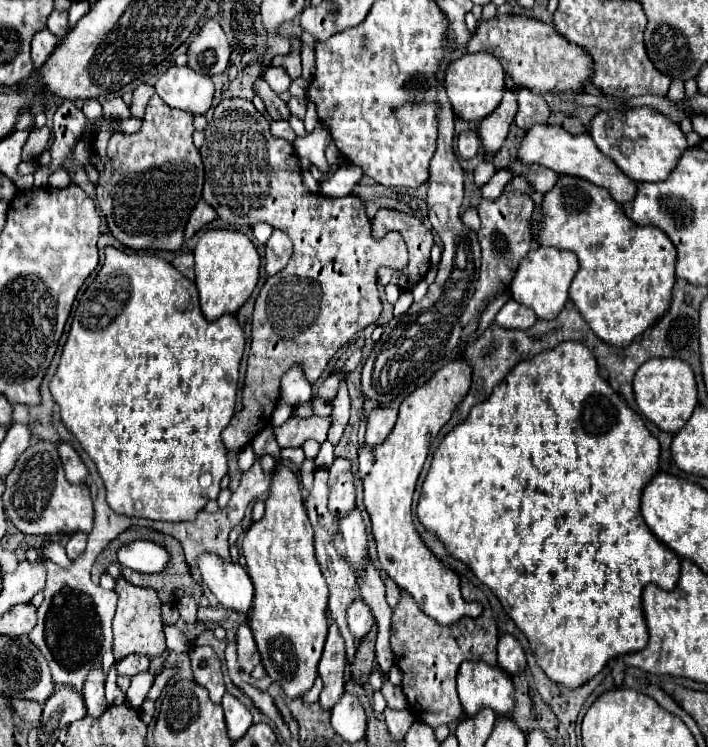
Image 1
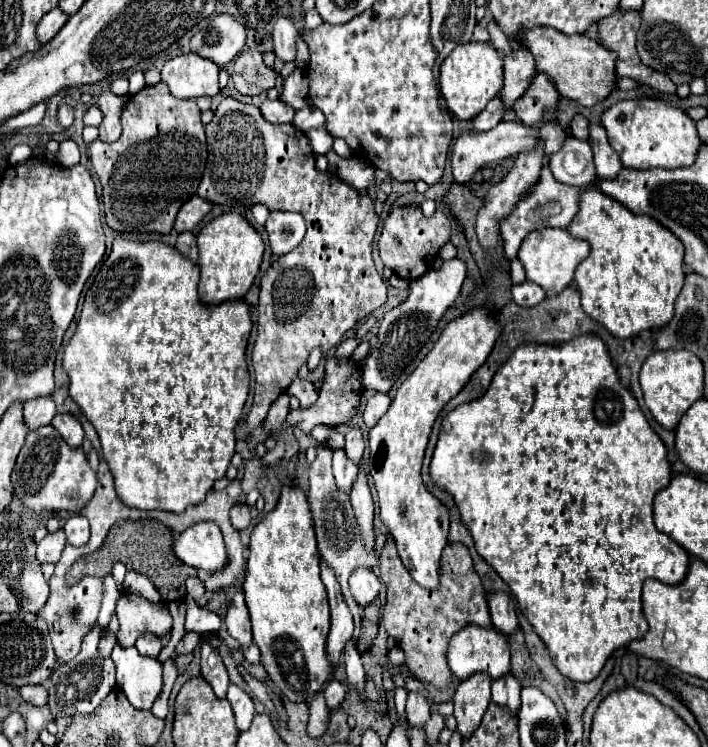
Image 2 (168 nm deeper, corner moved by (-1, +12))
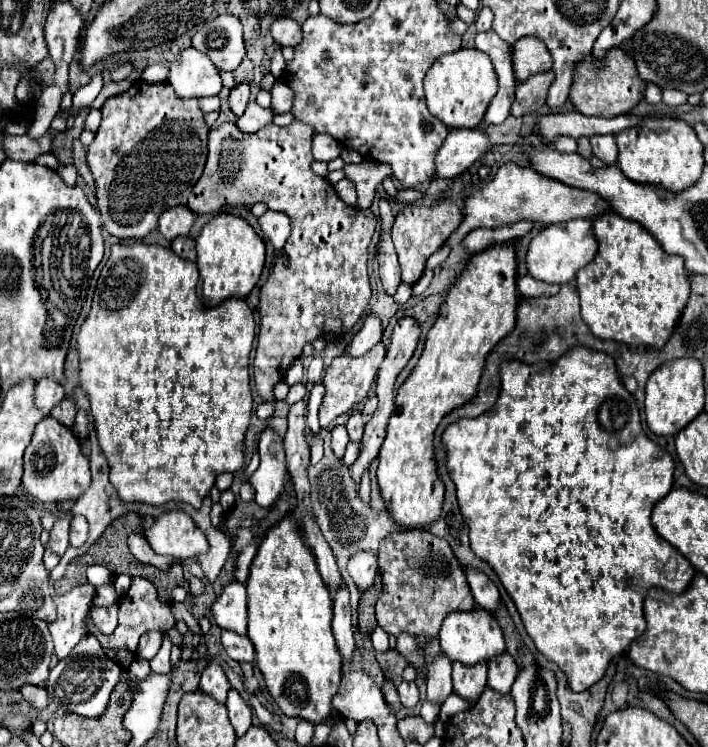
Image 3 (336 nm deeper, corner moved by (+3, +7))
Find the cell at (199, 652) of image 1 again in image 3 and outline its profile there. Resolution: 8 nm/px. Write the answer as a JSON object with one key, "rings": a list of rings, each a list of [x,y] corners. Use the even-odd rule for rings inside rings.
{"rings":[[[209,663],[209,667],[207,667],[207,669],[203,671],[203,675],[201,675],[201,687],[199,687],[199,689],[201,689],[203,693],[211,695],[213,699],[217,699],[219,703],[225,703],[231,685],[229,685],[229,679],[227,679],[227,675],[223,673],[221,665]]]}

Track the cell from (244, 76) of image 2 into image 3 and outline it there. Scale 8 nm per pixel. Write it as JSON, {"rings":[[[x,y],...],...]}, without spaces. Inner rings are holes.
{"rings":[[[247,83],[235,85],[235,87],[231,89],[231,95],[229,95],[229,109],[231,109],[237,117],[243,115],[245,107],[247,107],[247,103],[249,103],[249,89],[251,89],[251,87],[249,87]]]}

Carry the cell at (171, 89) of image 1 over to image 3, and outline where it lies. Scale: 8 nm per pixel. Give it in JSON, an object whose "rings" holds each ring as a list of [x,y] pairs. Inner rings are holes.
{"rings":[[[193,47],[181,51],[179,57],[171,63],[169,83],[183,99],[219,95],[223,87],[219,69],[205,53]]]}

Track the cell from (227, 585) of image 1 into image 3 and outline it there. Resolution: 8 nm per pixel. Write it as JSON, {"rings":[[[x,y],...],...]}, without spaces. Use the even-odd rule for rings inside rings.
{"rings":[[[179,509],[155,517],[153,525],[145,529],[145,539],[155,553],[173,555],[179,561],[207,551],[207,537],[195,527],[191,517]]]}

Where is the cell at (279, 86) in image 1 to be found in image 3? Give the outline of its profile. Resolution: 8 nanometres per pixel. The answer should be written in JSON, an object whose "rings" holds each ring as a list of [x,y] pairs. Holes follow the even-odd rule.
{"rings":[[[289,17],[275,19],[273,25],[271,25],[271,35],[273,35],[273,39],[279,47],[285,47],[285,45],[295,47],[303,39],[301,25],[295,19],[289,19]]]}

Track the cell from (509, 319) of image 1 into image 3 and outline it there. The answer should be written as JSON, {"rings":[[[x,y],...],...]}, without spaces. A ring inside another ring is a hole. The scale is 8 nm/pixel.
{"rings":[[[529,275],[525,277],[519,277],[517,281],[517,287],[519,287],[519,293],[523,297],[549,297],[549,295],[557,295],[561,285],[551,285],[551,283],[543,283],[543,281],[537,281]]]}

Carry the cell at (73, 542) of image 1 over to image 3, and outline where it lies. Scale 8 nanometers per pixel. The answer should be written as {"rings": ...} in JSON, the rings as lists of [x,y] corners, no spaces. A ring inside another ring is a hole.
{"rings":[[[75,515],[71,521],[71,545],[81,547],[87,541],[87,519]]]}

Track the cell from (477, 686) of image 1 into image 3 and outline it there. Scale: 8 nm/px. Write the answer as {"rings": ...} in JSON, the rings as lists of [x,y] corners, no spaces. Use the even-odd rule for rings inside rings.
{"rings":[[[475,607],[471,611],[463,611],[463,613],[447,615],[441,625],[439,639],[441,639],[441,651],[447,653],[447,657],[451,657],[451,661],[459,661],[465,665],[489,661],[491,657],[505,651],[505,641],[503,641],[503,633],[501,633],[499,623],[495,621],[493,613],[489,613],[481,607]]]}

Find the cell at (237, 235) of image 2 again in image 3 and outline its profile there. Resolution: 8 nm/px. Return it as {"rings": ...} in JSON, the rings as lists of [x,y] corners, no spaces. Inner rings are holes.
{"rings":[[[219,213],[201,229],[197,237],[197,267],[201,273],[205,305],[217,307],[229,297],[245,299],[257,285],[265,267],[265,241],[245,219],[231,213]]]}

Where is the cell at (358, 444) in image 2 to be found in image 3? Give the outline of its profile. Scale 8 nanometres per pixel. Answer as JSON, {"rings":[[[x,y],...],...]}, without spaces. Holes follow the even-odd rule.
{"rings":[[[355,409],[347,421],[347,433],[351,441],[359,441],[363,437],[363,419],[361,419],[361,409]]]}

